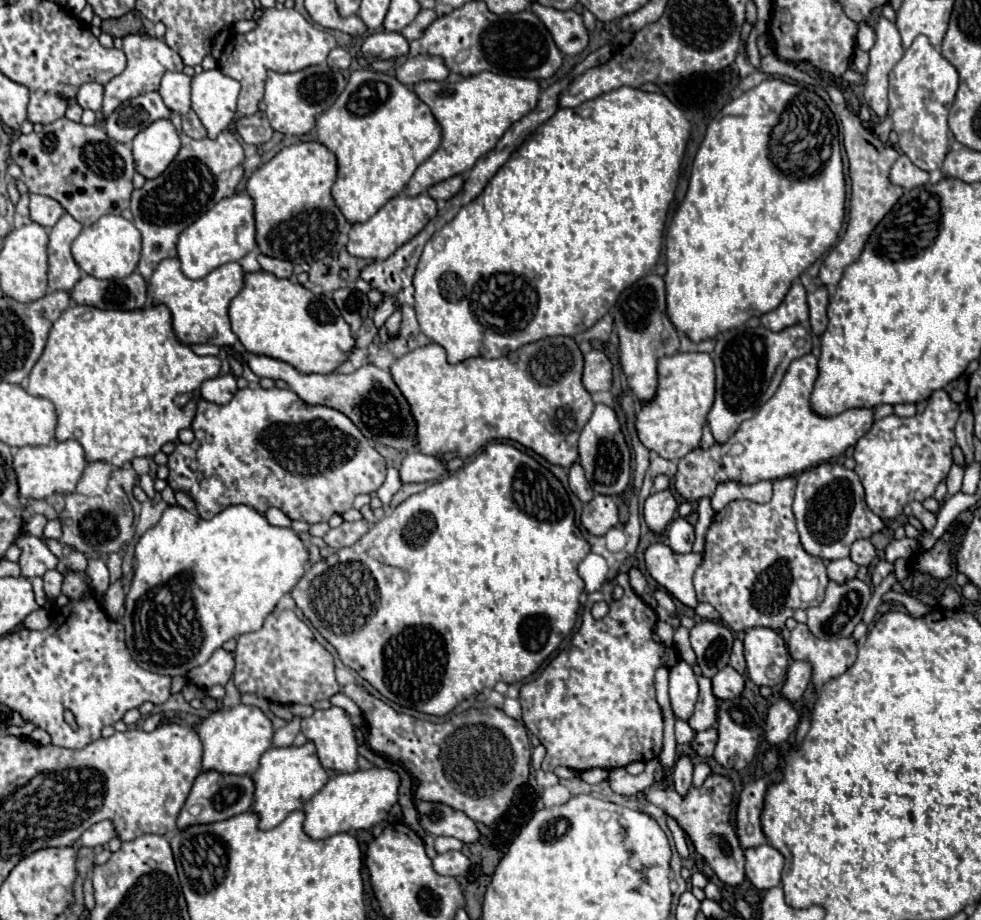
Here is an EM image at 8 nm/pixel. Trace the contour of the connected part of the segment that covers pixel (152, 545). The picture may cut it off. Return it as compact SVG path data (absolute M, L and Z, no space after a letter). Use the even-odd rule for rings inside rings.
M168 506L160 518L160 522L156 526L152 526L150 530L144 532L144 536L138 540L138 546L136 546L136 566L134 566L134 576L132 576L132 582L130 582L130 590L126 594L126 602L124 602L124 618L120 620L122 626L126 628L126 646L128 646L128 652L132 656L132 660L136 660L136 664L148 672L156 672L156 674L162 674L162 676L186 676L192 668L204 664L204 660L208 660L208 656L212 656L212 652L216 648L220 648L224 642L228 642L230 638L238 638L242 634L248 634L248 632L256 632L262 628L266 616L276 608L278 600L288 594L296 584L298 580L302 578L304 574L304 566L308 562L308 552L302 544L302 540L298 538L298 534L294 534L290 528L276 528L276 526L270 526L266 516L264 514L258 514L256 510L248 508L248 506L230 506L226 510L222 510L220 514L216 514L212 520L202 520L200 516L180 508L180 506ZM186 620L194 626L194 628L186 628Z

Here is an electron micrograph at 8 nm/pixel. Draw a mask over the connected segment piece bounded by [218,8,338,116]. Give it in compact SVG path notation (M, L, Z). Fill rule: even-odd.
M264 8L256 10L254 18L258 20L258 26L246 34L236 34L234 38L230 38L218 60L220 72L242 84L238 96L238 116L252 116L258 112L258 104L264 96L264 82L268 70L298 72L300 68L322 64L326 62L328 52L338 46L336 38L328 30L314 26L296 10Z

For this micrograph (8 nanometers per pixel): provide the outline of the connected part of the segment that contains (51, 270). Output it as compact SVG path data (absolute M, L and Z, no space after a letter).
M64 214L58 224L50 230L48 242L48 288L70 292L80 280L80 268L76 266L70 244L80 234L82 224L78 224L70 214Z

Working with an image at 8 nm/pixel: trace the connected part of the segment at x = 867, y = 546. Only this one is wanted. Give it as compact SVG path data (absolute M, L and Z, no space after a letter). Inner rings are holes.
M862 538L862 540L856 540L856 542L852 544L850 558L852 558L858 566L870 566L872 560L876 558L876 550L874 550L874 546L872 546L870 540Z

